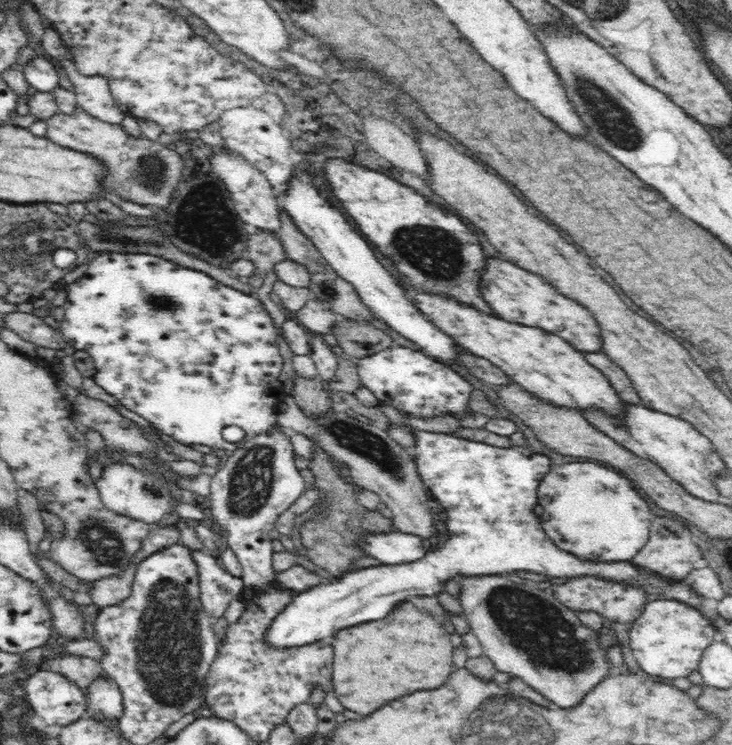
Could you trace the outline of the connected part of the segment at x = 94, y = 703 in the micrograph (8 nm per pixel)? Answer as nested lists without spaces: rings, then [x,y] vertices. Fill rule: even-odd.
[[[110,676],[98,678],[88,686],[86,702],[88,702],[86,716],[90,716],[96,722],[104,722],[104,724],[118,720],[124,710],[122,690]]]

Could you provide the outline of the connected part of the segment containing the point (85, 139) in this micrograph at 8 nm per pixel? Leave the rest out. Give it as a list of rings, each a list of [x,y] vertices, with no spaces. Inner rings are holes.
[[[76,106],[72,114],[58,112],[50,116],[46,120],[46,138],[62,148],[90,152],[104,160],[110,168],[110,180],[106,180],[106,186],[118,190],[122,198],[132,202],[136,200],[140,204],[166,206],[184,164],[176,152],[160,144],[152,144],[152,140],[132,140],[126,132],[122,132],[122,126],[102,122],[100,118],[90,116],[82,106]]]

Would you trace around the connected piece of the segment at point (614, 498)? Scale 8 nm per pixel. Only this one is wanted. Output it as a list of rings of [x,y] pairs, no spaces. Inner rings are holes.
[[[590,462],[550,466],[550,474],[538,486],[538,504],[544,508],[542,530],[550,540],[556,540],[558,548],[586,562],[628,562],[644,548],[654,520],[632,484],[628,478]]]

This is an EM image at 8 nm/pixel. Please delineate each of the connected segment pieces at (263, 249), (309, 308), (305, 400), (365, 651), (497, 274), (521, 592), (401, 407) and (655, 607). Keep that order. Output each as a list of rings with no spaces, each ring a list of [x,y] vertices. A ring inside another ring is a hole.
[[[250,230],[250,240],[248,240],[248,260],[254,264],[254,274],[266,276],[268,272],[274,270],[278,262],[288,260],[282,240],[278,234],[268,232],[268,230]]]
[[[310,298],[310,302],[302,310],[296,312],[296,320],[300,326],[306,326],[308,330],[312,330],[314,334],[320,334],[320,336],[334,334],[336,326],[340,324],[340,316],[326,310],[322,306],[322,302],[314,300],[314,298]]]
[[[296,376],[296,386],[292,392],[296,404],[306,412],[306,416],[324,416],[330,406],[332,400],[326,394],[326,384],[320,384],[318,380],[304,380]]]
[[[402,602],[390,618],[382,618],[382,622],[362,622],[362,626],[352,626],[350,630],[338,630],[332,638],[334,646],[334,662],[332,662],[332,682],[334,682],[334,694],[336,698],[350,710],[366,716],[380,708],[382,704],[402,696],[410,694],[414,690],[430,690],[440,686],[448,672],[452,672],[452,648],[448,636],[444,636],[444,630],[440,624],[426,612],[418,610],[410,602]]]
[[[488,258],[480,280],[480,294],[500,320],[510,324],[538,328],[548,334],[566,338],[580,352],[600,352],[602,338],[598,338],[598,324],[594,316],[578,302],[554,292],[538,274],[532,274],[504,258]]]
[[[494,574],[482,578],[458,578],[458,602],[464,610],[464,618],[470,632],[478,638],[482,654],[488,656],[500,672],[508,672],[512,678],[520,678],[536,692],[540,692],[552,706],[562,710],[572,708],[582,702],[588,690],[592,690],[608,672],[608,662],[604,650],[598,646],[598,636],[582,626],[578,616],[558,604],[556,596],[536,588],[536,584],[516,584],[506,576]]]
[[[388,348],[380,354],[360,358],[356,366],[364,388],[378,398],[378,410],[382,404],[390,404],[404,418],[432,418],[438,416],[438,412],[464,412],[464,408],[468,410],[468,396],[474,390],[474,384],[470,386],[450,368],[412,348]]]
[[[652,600],[644,614],[632,624],[630,630],[630,650],[640,668],[652,676],[660,678],[688,678],[692,672],[700,670],[700,660],[704,650],[714,644],[714,626],[696,608],[686,606],[678,600]]]

